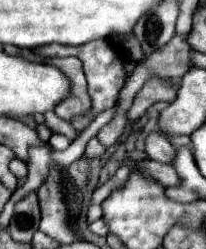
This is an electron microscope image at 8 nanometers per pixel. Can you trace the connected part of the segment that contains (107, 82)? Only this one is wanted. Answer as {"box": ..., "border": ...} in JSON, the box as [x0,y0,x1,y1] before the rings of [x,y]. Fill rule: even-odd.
{"box":[32,39,126,133],"border":[[[96,39],[96,41],[90,41],[90,43],[84,43],[84,45],[78,45],[78,47],[64,47],[62,45],[42,45],[42,47],[36,47],[32,49],[36,55],[40,55],[42,59],[48,59],[48,57],[78,57],[84,65],[84,75],[86,75],[86,81],[88,81],[88,95],[92,99],[92,111],[88,111],[88,115],[78,115],[76,119],[72,119],[72,127],[76,133],[82,133],[96,117],[98,113],[114,107],[116,103],[116,95],[120,91],[120,87],[124,85],[126,81],[126,69],[124,69],[124,63],[126,63],[126,57],[124,57],[124,51],[110,43],[108,39]]]}

